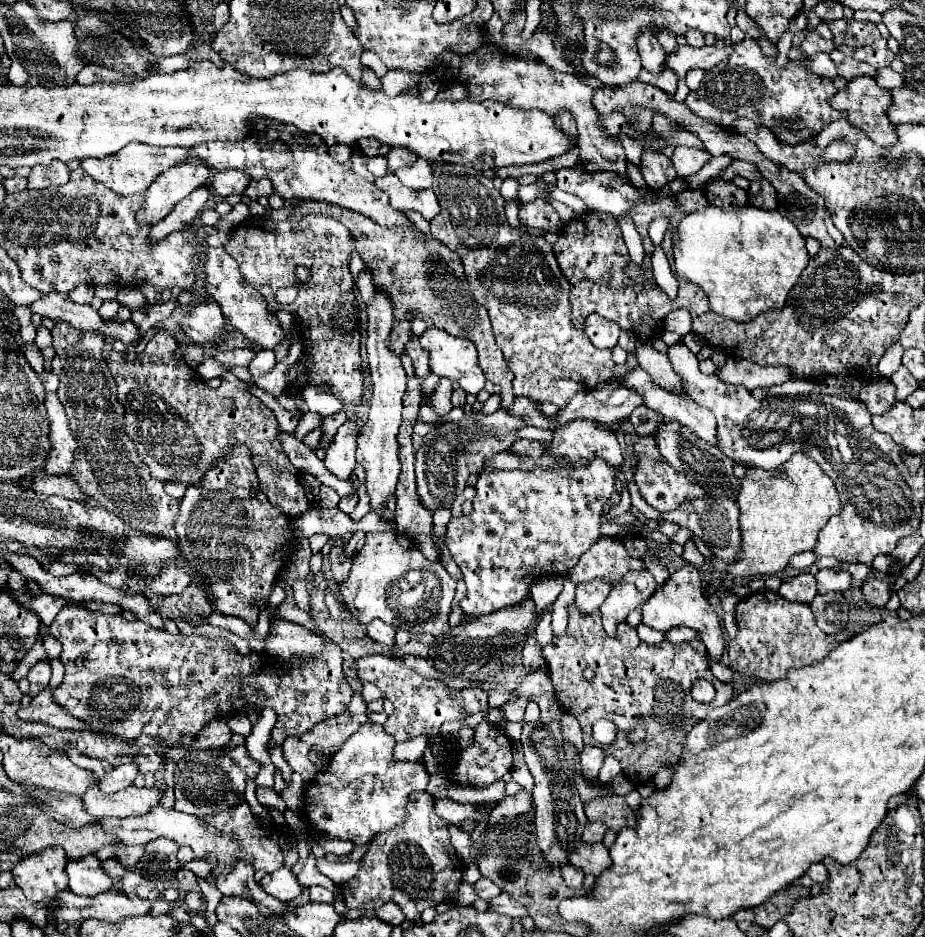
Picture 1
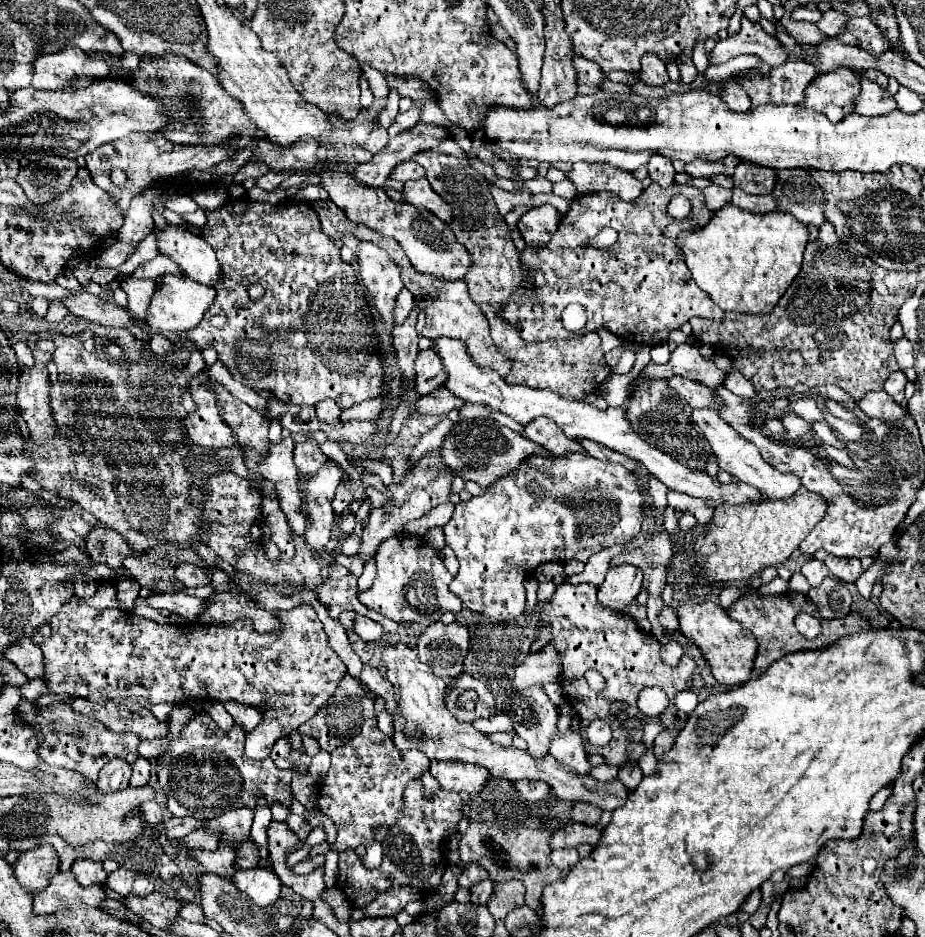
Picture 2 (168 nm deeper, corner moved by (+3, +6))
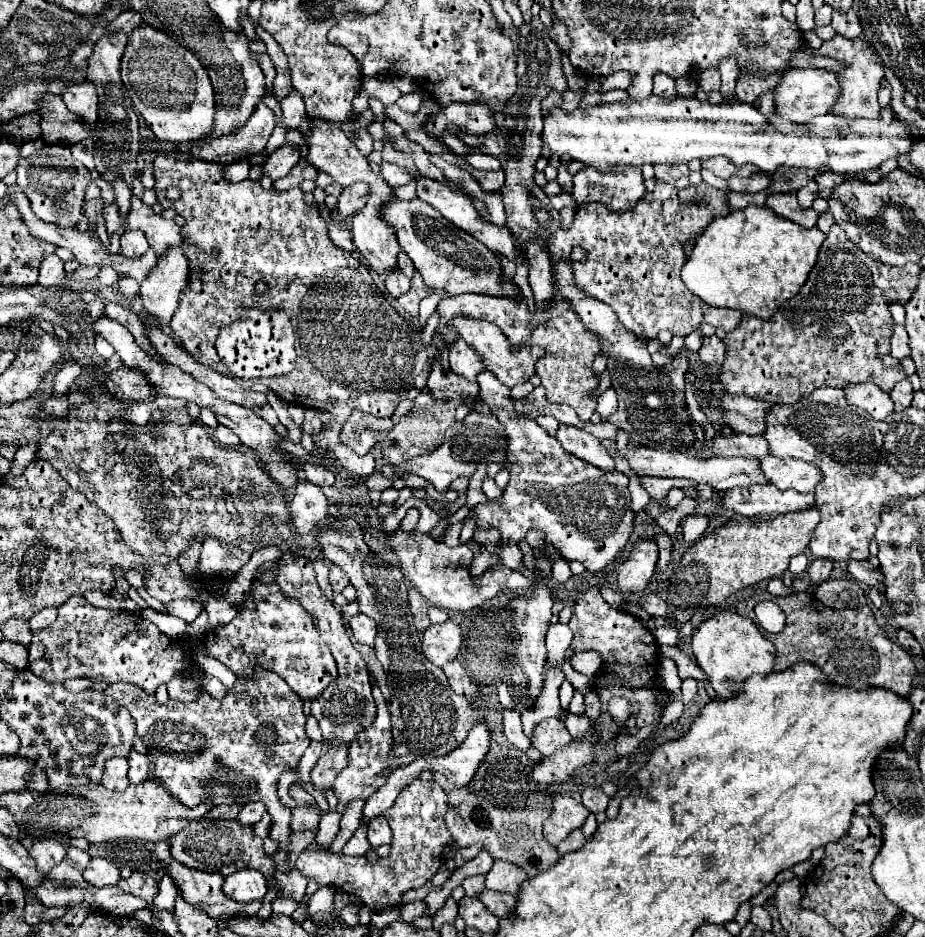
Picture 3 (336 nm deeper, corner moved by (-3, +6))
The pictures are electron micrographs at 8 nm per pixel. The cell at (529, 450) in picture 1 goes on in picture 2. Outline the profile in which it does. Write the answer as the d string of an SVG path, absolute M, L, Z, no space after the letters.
M538 418L538 420L532 420L530 424L526 424L524 436L528 440L548 448L556 456L566 454L566 452L582 452L582 446L576 440L566 438L562 434L562 430L548 418Z

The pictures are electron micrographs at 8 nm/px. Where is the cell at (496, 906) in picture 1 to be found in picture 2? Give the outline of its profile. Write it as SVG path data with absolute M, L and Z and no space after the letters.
M482 880L480 884L476 884L476 886L470 888L470 894L472 894L470 900L474 904L488 904L488 900L494 894L494 882L492 880Z

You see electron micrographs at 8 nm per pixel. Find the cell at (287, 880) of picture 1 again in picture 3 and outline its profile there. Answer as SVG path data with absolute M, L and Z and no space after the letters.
M240 870L228 878L224 878L224 894L240 904L248 904L252 900L264 898L268 890L266 878L256 870Z

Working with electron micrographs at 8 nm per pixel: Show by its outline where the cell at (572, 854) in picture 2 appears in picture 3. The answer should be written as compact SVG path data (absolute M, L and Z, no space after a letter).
M576 828L576 830L572 830L572 832L558 844L558 852L560 852L560 856L564 856L564 854L568 854L568 852L576 852L576 850L582 848L584 842L586 842L586 838L584 838L582 832Z

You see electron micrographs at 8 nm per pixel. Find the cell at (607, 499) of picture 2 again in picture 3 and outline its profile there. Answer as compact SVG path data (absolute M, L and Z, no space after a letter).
M484 370L476 378L480 398L492 408L498 422L504 424L508 436L508 472L510 482L500 502L484 502L474 506L478 528L498 528L504 542L518 542L530 528L540 528L548 542L560 548L562 558L584 564L590 572L600 572L626 546L634 530L634 516L628 508L630 492L626 476L620 472L604 472L568 452L562 444L548 436L534 418L522 416L514 410L510 388Z

